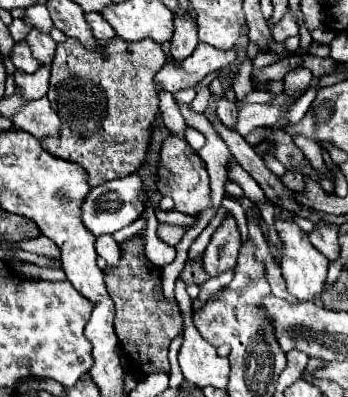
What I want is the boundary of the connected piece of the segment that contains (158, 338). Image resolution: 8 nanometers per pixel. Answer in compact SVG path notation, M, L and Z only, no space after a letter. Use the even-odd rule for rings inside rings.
M136 233L132 239L126 239L120 245L122 257L120 265L110 269L104 277L106 289L110 299L116 305L116 319L114 319L114 331L120 341L122 353L128 361L128 375L134 375L138 381L146 379L150 373L170 373L168 363L168 345L172 339L176 339L182 333L182 313L178 305L160 305L158 293L162 291L162 271L148 263L144 255L144 237L142 233Z

